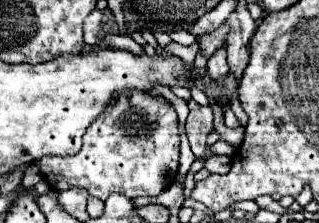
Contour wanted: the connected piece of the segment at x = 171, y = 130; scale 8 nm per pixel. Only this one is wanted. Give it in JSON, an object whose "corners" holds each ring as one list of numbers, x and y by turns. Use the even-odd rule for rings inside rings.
{"corners":[[128,95,128,99,120,99,120,103,112,103,104,113,86,129,84,145,78,155,66,159,40,159,36,165,40,167,42,177,56,191,66,191,70,187,84,187,92,197,106,201,112,193,122,193,130,199,142,195,160,195,166,187,170,187,178,173,178,151,180,151,180,135,178,135,178,117,174,107,162,97,148,95]]}

